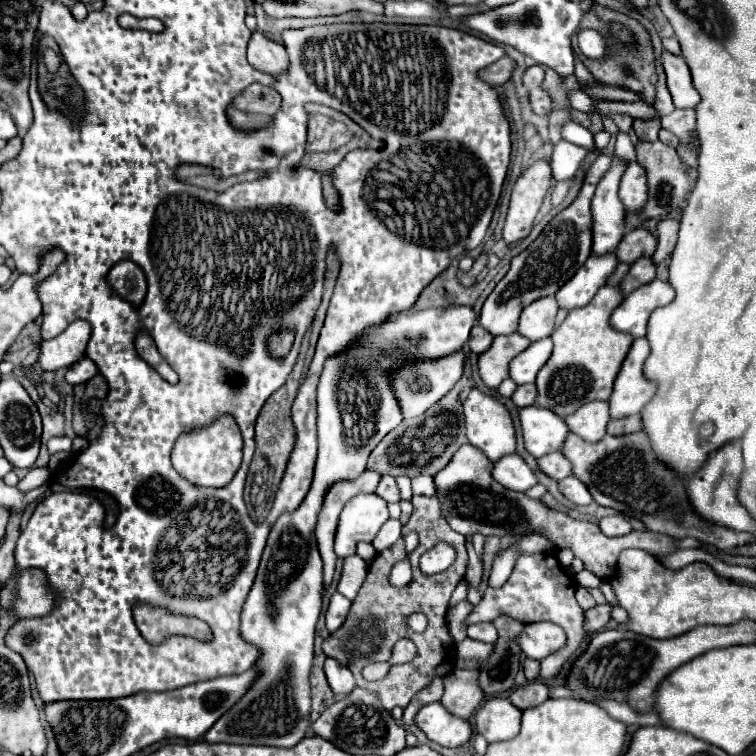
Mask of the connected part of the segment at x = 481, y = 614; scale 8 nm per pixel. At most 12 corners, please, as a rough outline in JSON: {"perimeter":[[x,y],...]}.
{"perimeter":[[522,554],[502,588],[488,588],[464,626],[500,614],[550,620],[568,644],[542,660],[552,680],[584,630],[574,582],[556,558]]}

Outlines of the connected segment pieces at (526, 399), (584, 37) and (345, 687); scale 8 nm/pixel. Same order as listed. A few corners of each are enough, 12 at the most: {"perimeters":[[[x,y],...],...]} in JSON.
{"perimeters":[[[536,384],[516,388],[512,400],[518,408],[532,406],[538,396]],[[580,30],[578,46],[588,58],[604,58],[608,46],[596,30]],[[326,660],[328,684],[334,694],[346,694],[356,686],[344,664]]]}

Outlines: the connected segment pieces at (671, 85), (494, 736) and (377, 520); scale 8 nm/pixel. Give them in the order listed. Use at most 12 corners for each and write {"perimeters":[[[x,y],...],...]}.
{"perimeters":[[[662,52],[666,86],[676,108],[694,108],[700,94],[692,88],[682,56]],[[488,698],[476,730],[492,742],[520,732],[522,712],[508,698]],[[378,494],[352,498],[334,550],[346,558],[372,542],[388,520]]]}

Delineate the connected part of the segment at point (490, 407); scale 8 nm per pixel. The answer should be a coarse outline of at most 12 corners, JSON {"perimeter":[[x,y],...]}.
{"perimeter":[[472,388],[468,442],[492,462],[516,452],[516,428],[500,400]]}

